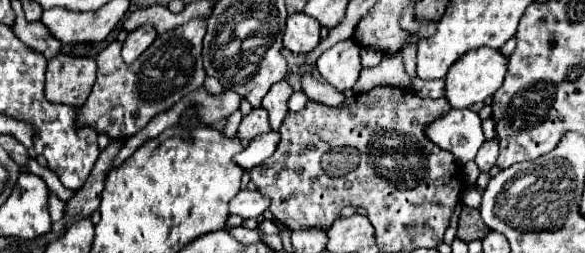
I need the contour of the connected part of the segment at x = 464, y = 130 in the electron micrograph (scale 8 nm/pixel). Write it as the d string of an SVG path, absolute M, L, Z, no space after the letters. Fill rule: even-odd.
M451 109L427 127L427 137L441 149L451 151L461 165L473 161L485 141L481 119L471 109Z

